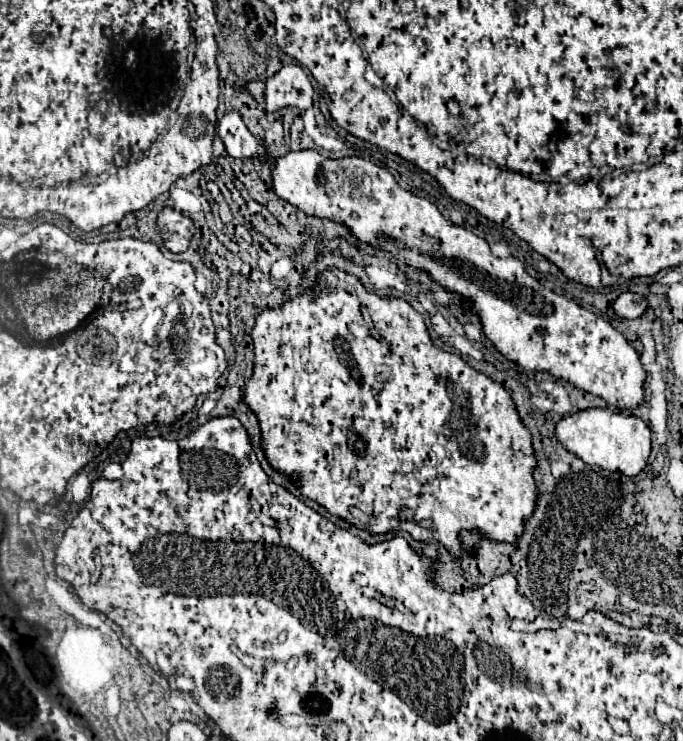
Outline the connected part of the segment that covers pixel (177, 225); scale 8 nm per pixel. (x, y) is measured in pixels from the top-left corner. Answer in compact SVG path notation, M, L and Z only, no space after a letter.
M164 207L158 213L158 225L166 249L170 249L172 253L182 253L188 249L194 235L194 223L190 217L174 211L172 207Z

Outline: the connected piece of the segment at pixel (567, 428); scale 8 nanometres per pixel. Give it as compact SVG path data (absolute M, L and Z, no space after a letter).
M602 407L582 409L578 413L566 415L556 423L556 439L564 449L580 457L588 465L602 467L606 471L620 471L628 477L638 475L650 457L650 429L648 425L630 413L612 411Z

